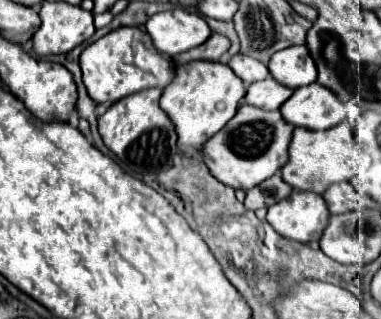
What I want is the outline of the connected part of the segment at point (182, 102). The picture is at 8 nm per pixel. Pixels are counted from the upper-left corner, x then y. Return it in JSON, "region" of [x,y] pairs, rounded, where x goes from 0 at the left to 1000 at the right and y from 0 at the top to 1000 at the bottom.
{"region":[[[504,191],[462,216],[457,254],[430,279],[420,335],[436,348],[467,417],[467,455],[525,473],[535,448],[583,404],[614,361],[646,279],[630,241],[588,204],[556,191]]]}

